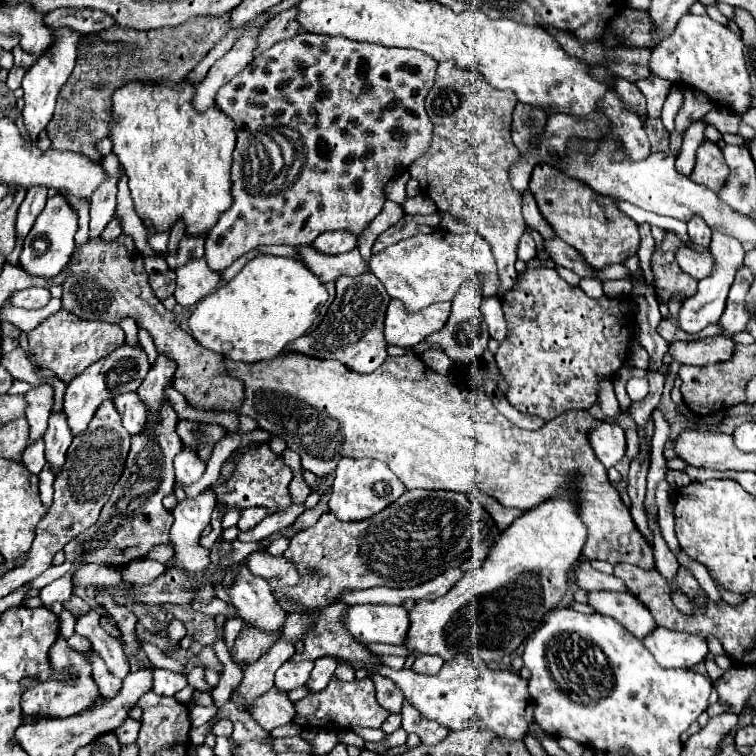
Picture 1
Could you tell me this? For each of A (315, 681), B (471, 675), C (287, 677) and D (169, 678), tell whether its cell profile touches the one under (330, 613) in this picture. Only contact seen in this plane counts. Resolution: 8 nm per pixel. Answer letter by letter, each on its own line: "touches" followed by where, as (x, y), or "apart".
A: touches (325, 655)
B: touches (357, 660)
C: touches (300, 661)
D: apart

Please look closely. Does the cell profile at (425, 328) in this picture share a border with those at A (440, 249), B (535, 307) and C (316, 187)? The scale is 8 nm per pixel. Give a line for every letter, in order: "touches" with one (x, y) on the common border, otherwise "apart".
A: touches (418, 309)
B: apart
C: apart

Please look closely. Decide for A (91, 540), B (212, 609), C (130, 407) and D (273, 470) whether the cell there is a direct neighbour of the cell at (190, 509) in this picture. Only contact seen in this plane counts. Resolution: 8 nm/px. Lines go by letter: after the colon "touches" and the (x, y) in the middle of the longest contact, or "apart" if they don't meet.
A: touches (170, 529)
B: touches (204, 603)
C: apart
D: touches (215, 495)

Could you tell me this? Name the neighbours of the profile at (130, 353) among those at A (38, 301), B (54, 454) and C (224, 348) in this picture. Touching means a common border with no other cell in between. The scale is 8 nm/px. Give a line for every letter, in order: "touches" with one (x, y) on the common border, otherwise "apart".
A: apart
B: touches (67, 424)
C: apart

